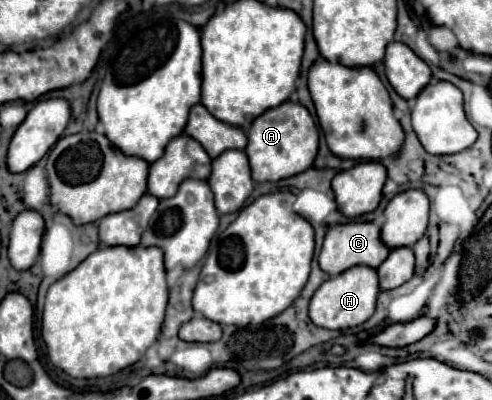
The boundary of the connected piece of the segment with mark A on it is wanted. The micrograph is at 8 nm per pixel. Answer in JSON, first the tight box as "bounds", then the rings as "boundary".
{"bounds":[245,101,319,183],"boundary":[[[285,101],[257,117],[247,131],[247,139],[245,153],[251,163],[251,177],[257,183],[279,181],[303,173],[313,165],[319,147],[319,131],[311,113],[301,103],[293,101]]]}

